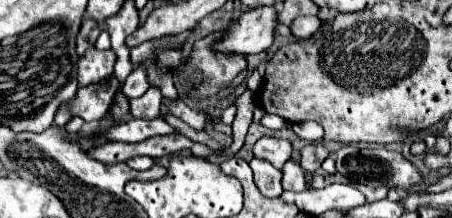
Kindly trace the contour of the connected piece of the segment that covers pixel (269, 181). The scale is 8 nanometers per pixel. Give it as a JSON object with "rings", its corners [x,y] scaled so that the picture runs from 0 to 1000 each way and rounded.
{"rings":[[[562,725],[553,743],[553,771],[562,789],[562,835],[571,853],[571,872],[593,899],[593,908],[615,908],[628,872],[624,872],[624,844],[619,844],[619,807],[624,789],[611,780],[597,743],[588,734],[575,734],[575,725]]]}

